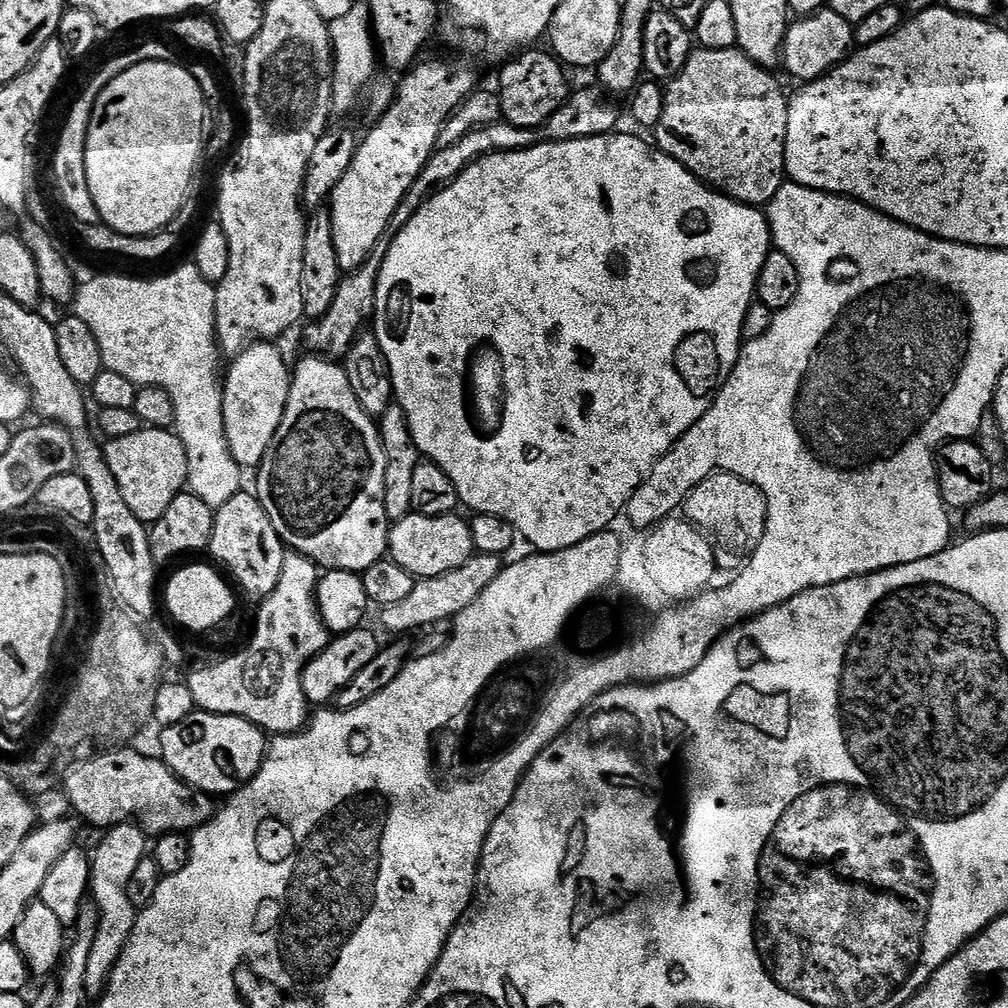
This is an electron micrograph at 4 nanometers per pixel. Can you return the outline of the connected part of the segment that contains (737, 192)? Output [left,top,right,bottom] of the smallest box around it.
[654,47,789,206]

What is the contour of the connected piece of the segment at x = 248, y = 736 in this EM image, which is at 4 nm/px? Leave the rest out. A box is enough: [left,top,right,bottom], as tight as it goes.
[158,710,265,798]

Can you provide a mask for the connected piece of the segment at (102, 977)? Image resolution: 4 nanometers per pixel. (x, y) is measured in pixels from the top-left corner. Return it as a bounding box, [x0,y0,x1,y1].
[85,822,150,998]

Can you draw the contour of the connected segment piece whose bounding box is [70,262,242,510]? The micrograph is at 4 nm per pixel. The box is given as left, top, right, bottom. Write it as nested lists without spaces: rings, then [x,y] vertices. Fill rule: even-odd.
[[[185,262],[177,272],[157,280],[96,276],[77,287],[70,308],[82,322],[86,322],[86,326],[90,326],[98,341],[98,350],[102,350],[102,362],[107,371],[122,374],[122,378],[130,378],[137,386],[161,388],[170,394],[176,415],[174,431],[180,437],[188,459],[187,487],[191,495],[202,498],[202,502],[214,510],[226,506],[226,502],[242,490],[242,470],[238,462],[234,462],[234,454],[230,454],[226,442],[222,364],[220,368],[222,353],[216,342],[216,289],[213,284],[198,274],[196,265],[191,262]]]

